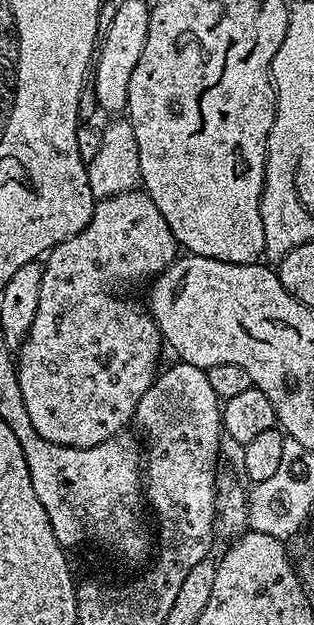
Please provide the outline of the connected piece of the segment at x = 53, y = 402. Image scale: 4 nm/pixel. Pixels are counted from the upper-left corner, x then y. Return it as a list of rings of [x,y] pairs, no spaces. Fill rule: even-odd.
[[[143,190],[130,192],[115,192],[112,196],[97,199],[96,208],[92,211],[92,217],[87,226],[78,234],[66,238],[66,242],[56,244],[52,251],[47,253],[43,261],[44,273],[42,274],[42,290],[38,293],[38,314],[34,314],[34,324],[30,326],[28,337],[24,339],[24,345],[18,353],[16,373],[18,382],[22,386],[22,402],[26,402],[26,411],[30,413],[30,422],[34,422],[34,430],[42,438],[50,442],[60,444],[63,448],[89,448],[106,442],[112,436],[121,435],[125,431],[124,423],[131,421],[136,415],[138,402],[142,402],[142,394],[150,390],[150,386],[158,375],[156,363],[160,360],[160,348],[162,349],[162,337],[160,327],[152,321],[151,315],[143,307],[136,304],[127,304],[116,297],[116,292],[124,288],[124,284],[140,284],[151,281],[153,278],[165,272],[178,258],[178,245],[170,226],[166,226],[166,218],[162,218],[162,210],[154,206],[154,202],[148,193]]]

